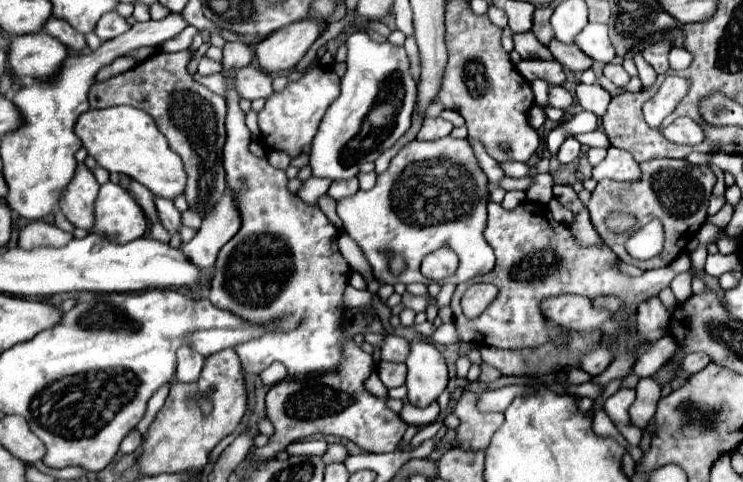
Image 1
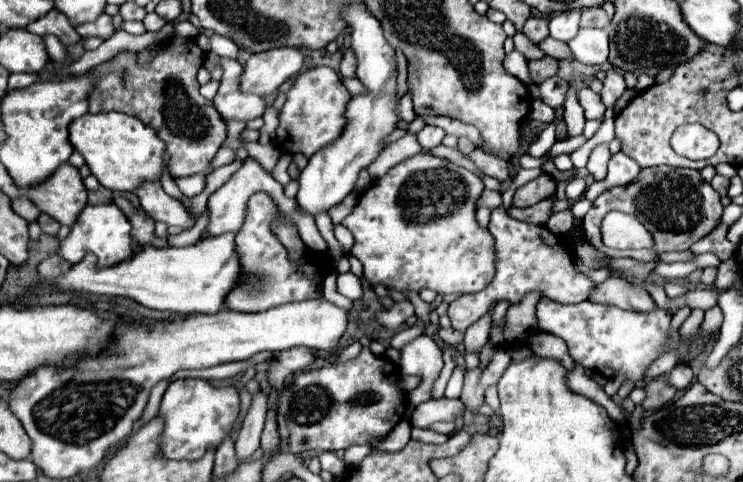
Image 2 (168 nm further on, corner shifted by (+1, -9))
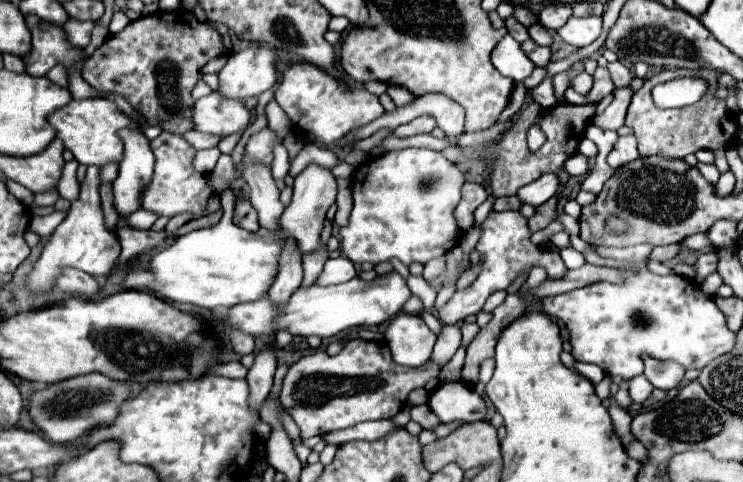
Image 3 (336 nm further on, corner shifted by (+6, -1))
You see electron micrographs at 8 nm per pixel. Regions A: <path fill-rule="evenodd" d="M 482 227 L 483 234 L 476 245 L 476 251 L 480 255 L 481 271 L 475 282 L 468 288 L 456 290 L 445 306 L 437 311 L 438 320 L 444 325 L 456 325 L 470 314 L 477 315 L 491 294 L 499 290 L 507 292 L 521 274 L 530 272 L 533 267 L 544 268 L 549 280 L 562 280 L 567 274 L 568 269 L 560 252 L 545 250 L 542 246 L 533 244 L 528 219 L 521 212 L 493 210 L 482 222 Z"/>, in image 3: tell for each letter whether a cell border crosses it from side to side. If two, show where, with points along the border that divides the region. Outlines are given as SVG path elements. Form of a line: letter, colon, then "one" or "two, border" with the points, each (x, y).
A: one

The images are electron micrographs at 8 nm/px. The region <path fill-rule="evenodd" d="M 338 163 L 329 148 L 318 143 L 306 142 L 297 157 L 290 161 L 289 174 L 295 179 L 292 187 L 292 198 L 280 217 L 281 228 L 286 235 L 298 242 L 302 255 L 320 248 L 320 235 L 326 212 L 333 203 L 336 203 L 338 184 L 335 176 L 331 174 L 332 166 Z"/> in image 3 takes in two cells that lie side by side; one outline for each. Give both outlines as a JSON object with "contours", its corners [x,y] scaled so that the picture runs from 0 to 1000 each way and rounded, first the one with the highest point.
{"contours":[[[[412,295],[406,311],[400,317],[400,326],[390,334],[390,365],[400,365],[419,338],[431,340],[436,346],[450,344],[455,338],[455,330],[448,315],[443,313],[443,307],[436,307],[428,297]]],[[[415,340],[415,344],[396,365],[397,380],[393,388],[393,411],[377,450],[378,473],[385,488],[401,502],[406,529],[431,515],[431,488],[439,440],[448,421],[452,421],[455,382],[451,365],[445,361],[447,344]]]]}

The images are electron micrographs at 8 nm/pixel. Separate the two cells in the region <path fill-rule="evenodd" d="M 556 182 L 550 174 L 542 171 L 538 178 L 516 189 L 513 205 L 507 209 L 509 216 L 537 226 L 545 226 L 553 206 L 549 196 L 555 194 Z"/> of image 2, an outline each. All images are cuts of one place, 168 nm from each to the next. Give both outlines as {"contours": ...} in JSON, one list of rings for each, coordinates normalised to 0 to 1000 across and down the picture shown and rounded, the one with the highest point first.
{"contours":[[[[732,355],[724,369],[711,378],[707,386],[694,392],[690,405],[690,429],[719,427],[728,415],[734,415],[748,398],[748,373]]],[[[735,411],[713,429],[684,429],[682,442],[694,456],[721,465],[723,469],[734,469],[740,454],[743,427],[743,413]]]]}

